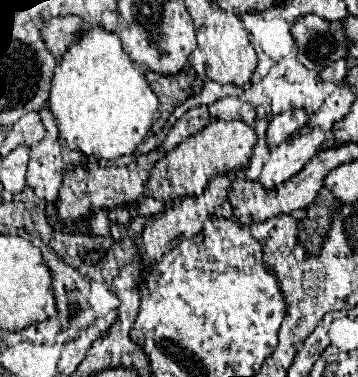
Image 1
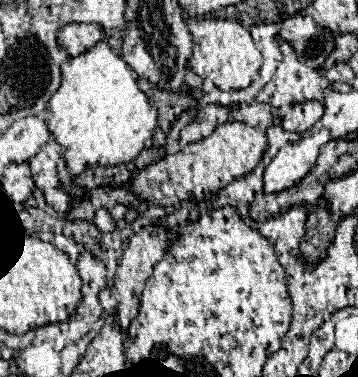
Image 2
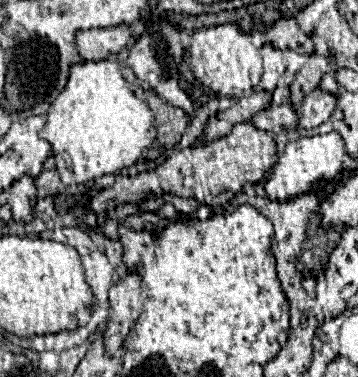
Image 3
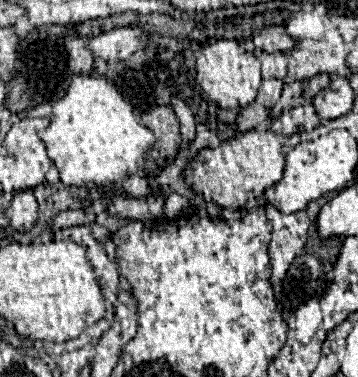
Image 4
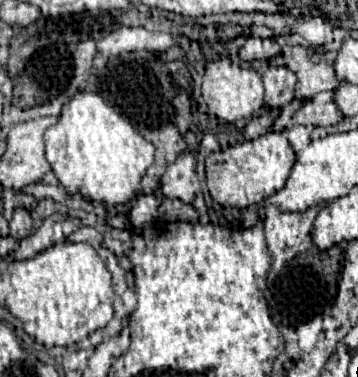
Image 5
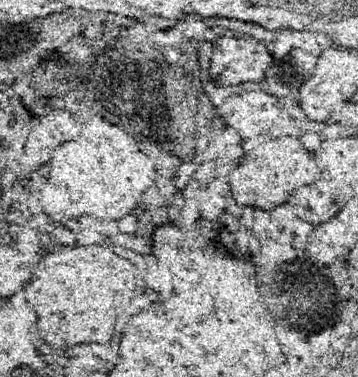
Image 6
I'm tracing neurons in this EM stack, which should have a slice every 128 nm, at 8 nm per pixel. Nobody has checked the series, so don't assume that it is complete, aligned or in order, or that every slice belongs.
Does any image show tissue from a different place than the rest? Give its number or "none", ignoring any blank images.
none

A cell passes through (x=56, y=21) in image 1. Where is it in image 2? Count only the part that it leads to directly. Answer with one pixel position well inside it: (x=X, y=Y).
(x=77, y=39)

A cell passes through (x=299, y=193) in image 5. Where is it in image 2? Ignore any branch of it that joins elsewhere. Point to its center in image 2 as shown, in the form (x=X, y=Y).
(x=295, y=160)

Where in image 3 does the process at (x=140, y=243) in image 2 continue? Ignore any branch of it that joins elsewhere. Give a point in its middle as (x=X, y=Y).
(x=126, y=302)

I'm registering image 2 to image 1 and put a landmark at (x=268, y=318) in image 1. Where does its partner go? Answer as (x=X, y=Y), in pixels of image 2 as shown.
(x=268, y=318)

